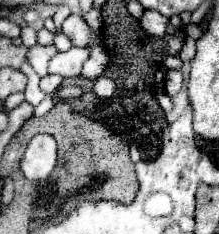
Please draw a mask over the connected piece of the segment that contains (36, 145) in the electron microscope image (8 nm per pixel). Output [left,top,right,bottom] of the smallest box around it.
[21,134,57,180]

